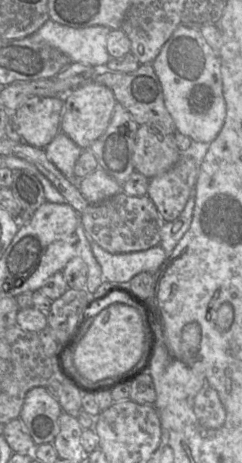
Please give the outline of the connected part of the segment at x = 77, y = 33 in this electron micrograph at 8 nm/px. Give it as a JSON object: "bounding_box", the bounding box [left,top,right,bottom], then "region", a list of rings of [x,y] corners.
{"bounding_box":[31,19,111,69],"region":[[[49,19],[31,36],[58,49],[72,62],[105,69],[111,58],[107,52],[110,31],[106,26],[75,28]]]}

